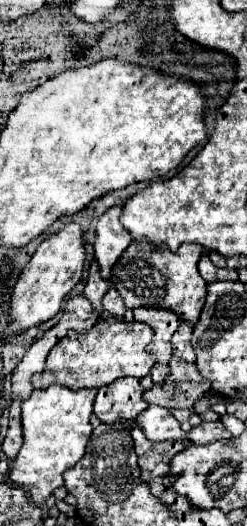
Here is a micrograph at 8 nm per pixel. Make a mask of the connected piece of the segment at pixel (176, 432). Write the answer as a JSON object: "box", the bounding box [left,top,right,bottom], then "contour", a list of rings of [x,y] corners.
{"box":[138,406,186,442],"contour":[[[148,406],[142,416],[138,416],[138,424],[146,438],[152,442],[164,440],[184,440],[186,432],[180,428],[180,422],[170,414],[170,410],[162,406]]]}

